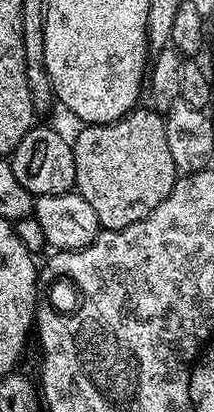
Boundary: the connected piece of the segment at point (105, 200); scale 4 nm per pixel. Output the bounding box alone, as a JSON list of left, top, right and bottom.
[72,106,180,230]

